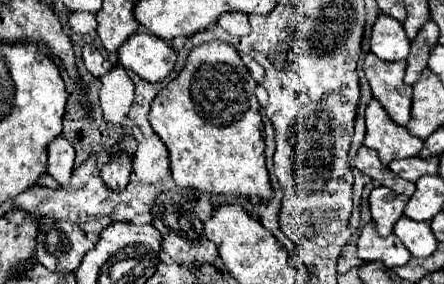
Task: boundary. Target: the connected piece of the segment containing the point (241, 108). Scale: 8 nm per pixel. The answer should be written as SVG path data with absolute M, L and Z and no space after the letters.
M207 42L197 46L183 72L169 82L153 100L149 122L155 134L169 150L171 176L179 188L195 188L203 194L245 196L269 202L273 198L269 174L265 168L265 138L259 104L255 98L255 80L251 78L241 56L227 42Z

